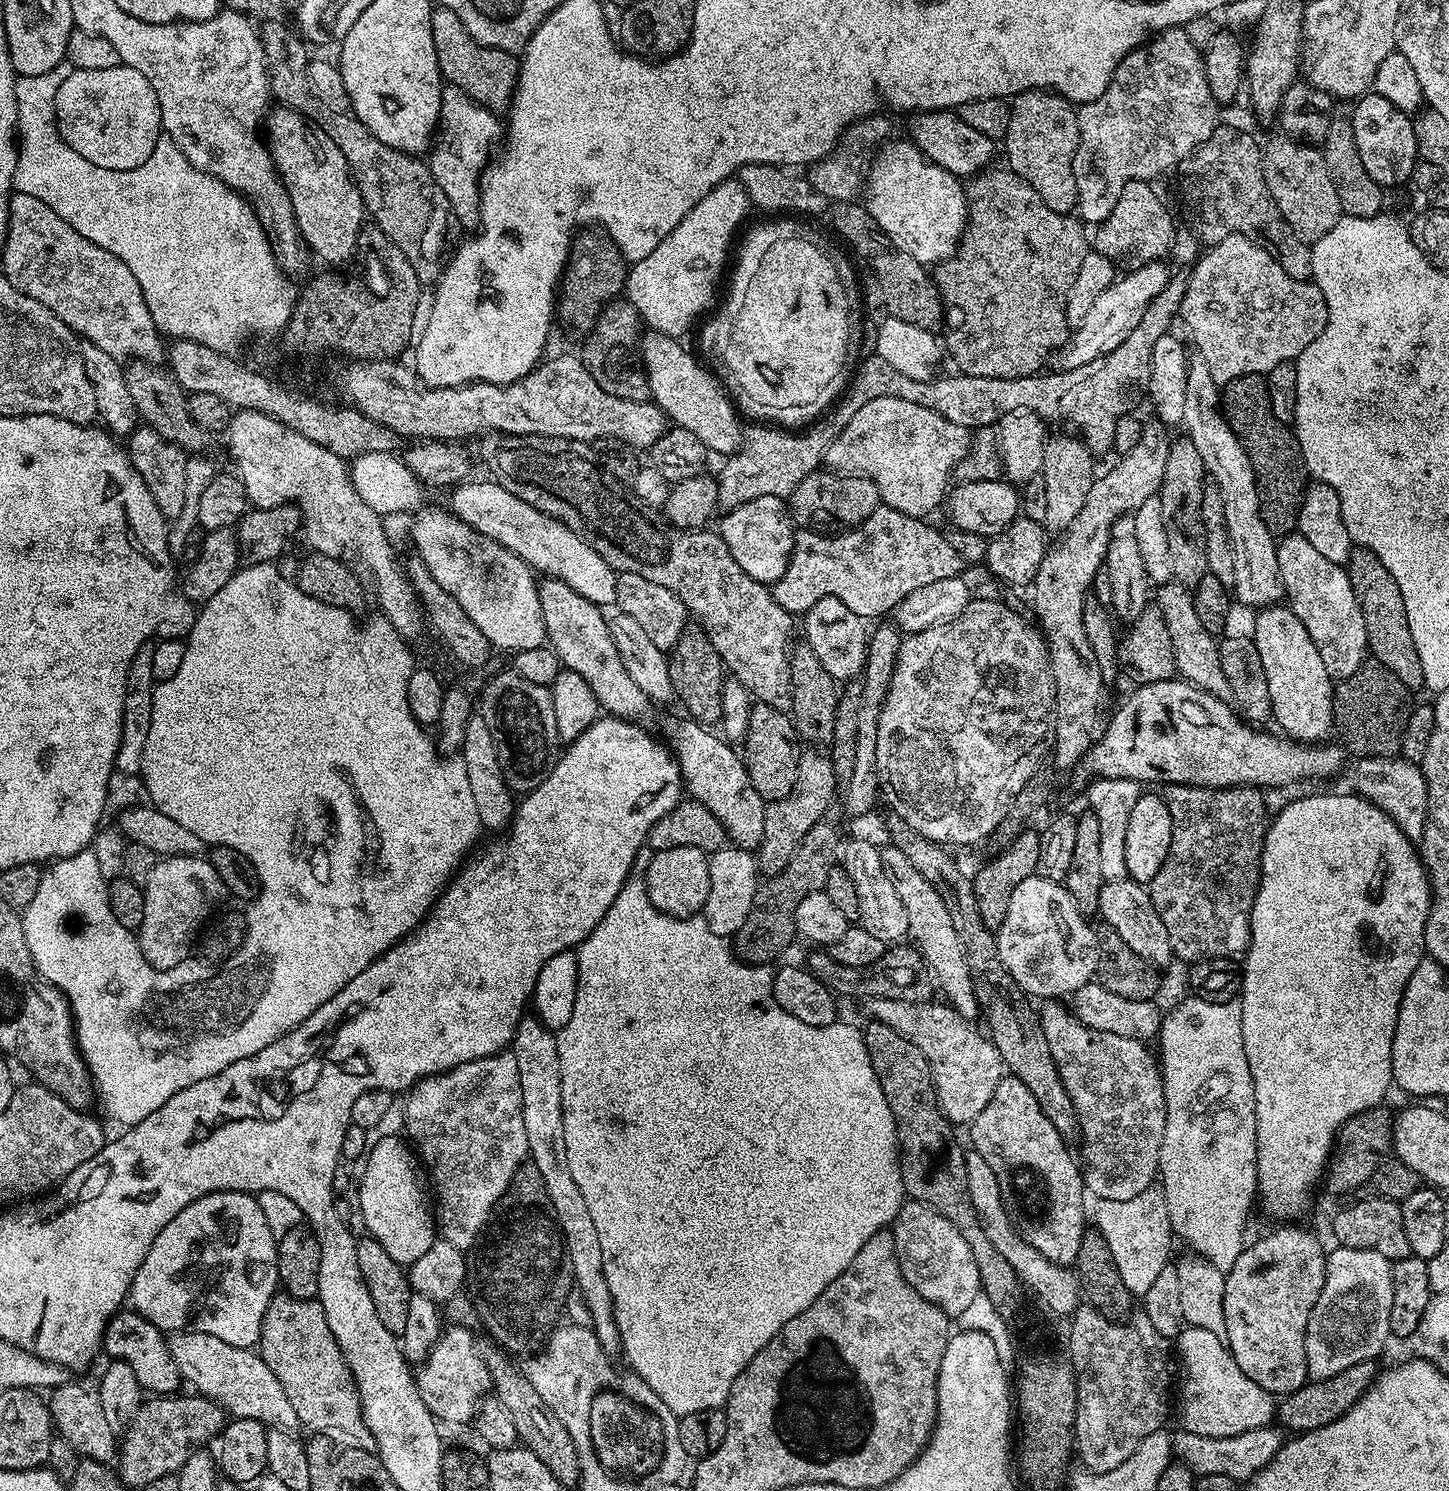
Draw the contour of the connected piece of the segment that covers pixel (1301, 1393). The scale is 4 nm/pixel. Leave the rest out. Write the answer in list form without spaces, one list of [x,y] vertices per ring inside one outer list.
[[[1363,1360],[1342,1370],[1336,1376],[1321,1380],[1309,1379],[1307,1384],[1303,1384],[1301,1388],[1279,1401],[1275,1415],[1279,1427],[1284,1430],[1289,1428],[1289,1433],[1299,1434],[1318,1430],[1322,1426],[1330,1426],[1330,1422],[1342,1418],[1342,1414],[1346,1414],[1346,1410],[1350,1410],[1350,1406],[1354,1406],[1354,1402],[1358,1402],[1362,1394],[1366,1394],[1366,1390],[1378,1375],[1376,1366],[1373,1361]]]

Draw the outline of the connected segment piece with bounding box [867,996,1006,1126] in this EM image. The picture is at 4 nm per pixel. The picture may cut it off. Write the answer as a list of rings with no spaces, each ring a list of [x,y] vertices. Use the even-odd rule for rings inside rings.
[[[873,996],[867,1001],[869,1017],[878,1022],[886,1022],[893,1030],[898,1030],[902,1038],[914,1042],[922,1054],[926,1054],[926,1062],[930,1062],[930,1074],[932,1075],[932,1085],[936,1091],[936,1101],[942,1110],[942,1114],[953,1126],[971,1125],[973,1120],[986,1110],[986,1102],[994,1098],[994,1090],[998,1090],[998,1082],[1006,1075],[1004,1060],[998,1054],[998,1050],[993,1046],[991,1039],[983,1031],[980,1032],[969,1020],[962,1018],[952,1005],[947,1002],[925,1002],[915,1004],[914,1002],[902,1002],[894,998],[885,996]]]

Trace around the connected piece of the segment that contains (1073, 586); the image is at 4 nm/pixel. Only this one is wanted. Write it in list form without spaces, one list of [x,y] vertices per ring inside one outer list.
[[[1151,422],[1152,424],[1145,423],[1140,429],[1140,437],[1138,438],[1138,443],[1134,445],[1134,450],[1123,453],[1119,457],[1120,461],[1109,470],[1105,476],[1097,475],[1092,481],[1090,486],[1090,494],[1086,494],[1086,503],[1083,504],[1082,510],[1078,510],[1078,518],[1074,518],[1074,522],[1070,522],[1070,526],[1065,530],[1065,532],[1059,537],[1060,540],[1056,545],[1049,547],[1045,551],[1042,562],[1038,566],[1038,574],[1030,585],[1030,591],[1032,591],[1032,608],[1036,611],[1036,616],[1040,619],[1038,621],[1039,631],[1044,637],[1044,643],[1047,645],[1048,657],[1051,660],[1053,682],[1056,684],[1056,741],[1054,745],[1054,756],[1056,752],[1056,760],[1054,759],[1054,764],[1057,769],[1062,770],[1062,768],[1072,768],[1075,769],[1079,765],[1080,761],[1083,760],[1084,755],[1088,753],[1089,748],[1092,747],[1094,741],[1098,736],[1098,724],[1096,728],[1096,711],[1100,708],[1100,691],[1106,688],[1106,681],[1102,678],[1102,670],[1098,670],[1098,661],[1094,658],[1094,649],[1090,647],[1090,641],[1086,639],[1086,629],[1082,626],[1082,606],[1084,605],[1084,600],[1090,595],[1090,589],[1092,587],[1092,580],[1095,578],[1100,571],[1102,571],[1104,566],[1104,559],[1106,558],[1106,546],[1110,542],[1110,530],[1114,526],[1114,522],[1118,522],[1118,518],[1134,513],[1138,510],[1138,506],[1142,506],[1142,502],[1146,502],[1146,498],[1157,495],[1160,491],[1160,483],[1162,478],[1166,474],[1166,458],[1168,457],[1168,446],[1170,443],[1170,437],[1167,436],[1165,425],[1159,422]]]

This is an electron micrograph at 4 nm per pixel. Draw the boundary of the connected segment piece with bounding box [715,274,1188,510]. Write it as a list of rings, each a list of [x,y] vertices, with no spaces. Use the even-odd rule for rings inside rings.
[[[1173,275],[1166,282],[1162,294],[1158,294],[1158,298],[1146,306],[1146,314],[1142,314],[1138,326],[1126,334],[1126,339],[1115,350],[1074,370],[1052,370],[1049,376],[1037,374],[1003,380],[944,374],[935,380],[915,380],[894,370],[894,366],[890,366],[890,362],[881,356],[869,355],[869,360],[861,362],[856,377],[850,380],[839,403],[825,411],[808,428],[813,427],[805,436],[795,436],[795,431],[780,426],[758,426],[762,428],[752,428],[749,432],[747,429],[743,433],[740,451],[731,453],[725,459],[728,461],[725,462],[724,469],[720,476],[715,477],[720,508],[737,508],[754,498],[791,497],[794,486],[798,486],[806,474],[817,471],[824,464],[826,450],[832,440],[838,438],[842,430],[846,430],[850,418],[854,418],[854,414],[858,414],[866,402],[887,396],[906,398],[906,402],[918,402],[918,406],[926,406],[926,410],[934,410],[942,414],[942,418],[950,418],[950,422],[969,430],[992,428],[1000,421],[1002,414],[1010,410],[1034,410],[1034,414],[1038,414],[1049,425],[1069,424],[1072,427],[1069,429],[1084,441],[1084,445],[1093,454],[1109,451],[1118,418],[1135,413],[1136,403],[1145,399],[1154,345],[1158,343],[1158,338],[1169,335],[1171,328],[1168,327],[1171,326],[1172,319],[1177,319],[1187,285],[1187,275]]]

